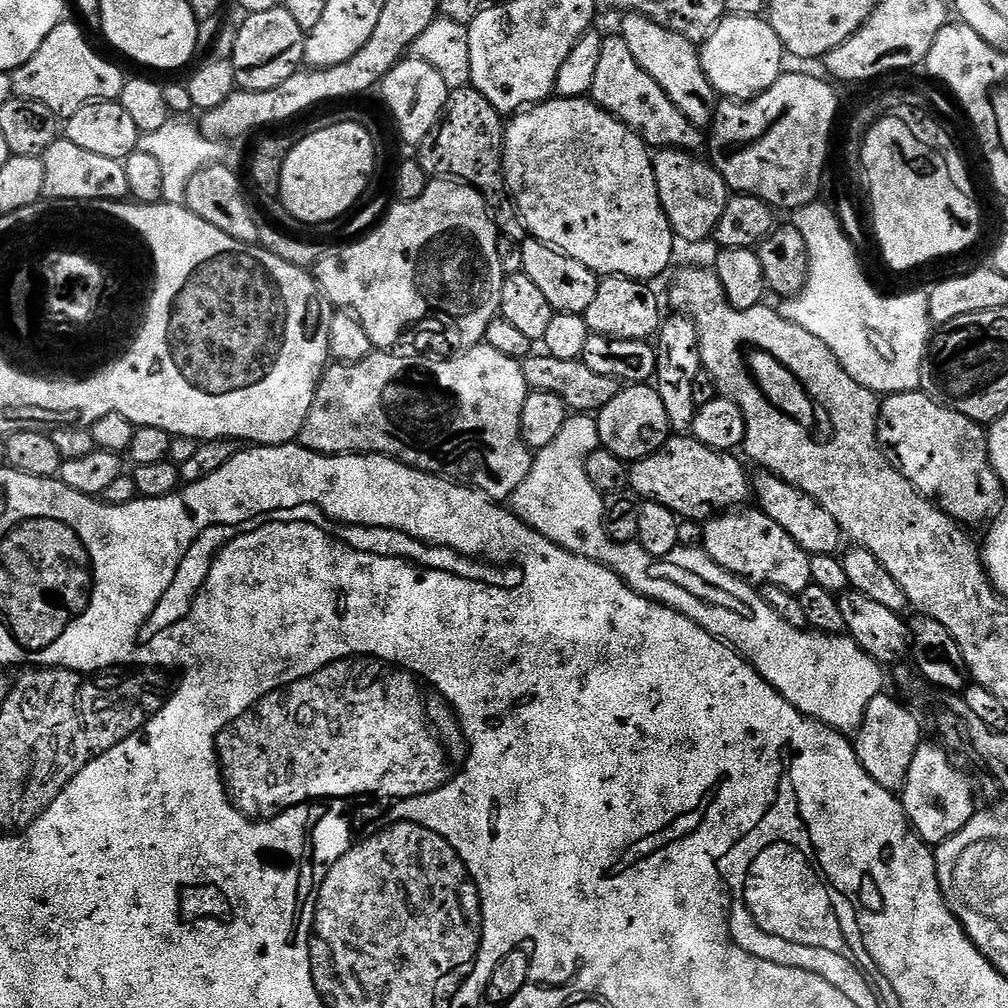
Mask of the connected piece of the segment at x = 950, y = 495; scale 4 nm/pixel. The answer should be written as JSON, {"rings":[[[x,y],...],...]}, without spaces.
{"rings":[[[922,391],[915,392],[894,392],[883,397],[880,405],[880,417],[878,418],[878,438],[880,439],[880,447],[888,454],[888,459],[892,461],[895,468],[903,474],[903,476],[913,484],[921,494],[928,497],[929,500],[935,502],[947,516],[959,522],[961,525],[969,526],[968,524],[983,525],[989,518],[995,517],[1005,503],[1004,492],[1006,485],[1000,481],[998,474],[994,470],[994,466],[988,457],[988,433],[976,421],[966,418],[962,414],[958,414],[953,408],[947,408],[945,404],[940,404],[937,400]]]}

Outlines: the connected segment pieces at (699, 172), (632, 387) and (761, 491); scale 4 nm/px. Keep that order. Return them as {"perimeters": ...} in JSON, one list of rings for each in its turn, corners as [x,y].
{"perimeters":[[[[661,148],[653,155],[652,169],[658,186],[662,210],[673,233],[696,244],[713,235],[728,205],[730,189],[718,170],[699,155],[683,152],[681,148]]],[[[630,384],[621,387],[620,393],[611,402],[606,402],[606,406],[602,406],[600,411],[595,413],[595,417],[600,447],[622,458],[625,462],[635,462],[654,454],[670,438],[666,406],[662,406],[662,398],[656,392],[655,387],[648,384]]],[[[763,470],[757,473],[757,476],[755,473],[751,477],[755,503],[761,512],[774,518],[774,522],[778,522],[778,526],[782,526],[782,530],[786,530],[786,534],[790,534],[790,538],[794,538],[794,542],[798,542],[804,552],[813,557],[818,554],[834,556],[841,551],[840,543],[845,543],[846,537],[840,531],[838,522],[834,522],[834,514],[830,514],[830,510],[826,510],[818,502],[814,502],[814,498],[790,486],[774,473]]]]}

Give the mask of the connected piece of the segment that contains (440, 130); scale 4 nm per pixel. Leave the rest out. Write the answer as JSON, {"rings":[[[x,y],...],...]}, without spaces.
{"rings":[[[471,86],[451,89],[444,113],[418,146],[418,159],[429,178],[455,178],[479,190],[496,221],[497,232],[506,238],[523,241],[526,236],[524,222],[516,211],[504,177],[505,127],[502,113],[494,110],[478,89]]]}

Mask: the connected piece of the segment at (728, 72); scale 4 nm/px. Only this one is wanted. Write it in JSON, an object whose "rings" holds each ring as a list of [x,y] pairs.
{"rings":[[[729,16],[717,24],[700,48],[702,70],[721,97],[753,100],[762,94],[785,71],[786,53],[778,34],[767,19],[759,16]]]}

